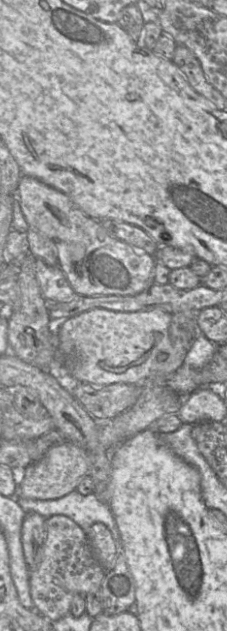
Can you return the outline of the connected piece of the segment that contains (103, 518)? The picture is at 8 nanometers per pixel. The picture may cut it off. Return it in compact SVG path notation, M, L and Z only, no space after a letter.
M74 490L67 495L51 500L25 499L16 496L17 504L27 513L38 513L48 519L54 515L64 515L75 521L89 535L95 523L104 524L114 540L120 540L120 535L108 504L94 493L81 495Z

